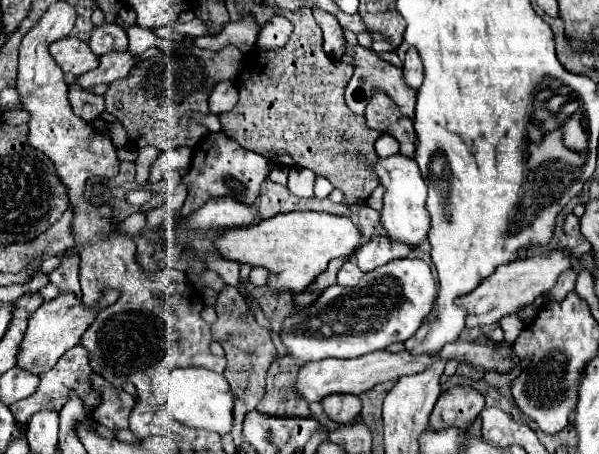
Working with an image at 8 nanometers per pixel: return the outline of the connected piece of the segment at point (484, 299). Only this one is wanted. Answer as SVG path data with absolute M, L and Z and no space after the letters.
M554 250L550 254L534 256L528 260L516 260L516 262L496 268L496 272L492 276L488 276L484 282L480 282L480 286L476 290L456 298L456 304L466 308L466 312L468 312L466 328L470 330L470 328L498 324L502 320L502 316L518 312L522 306L532 304L536 296L540 296L542 292L548 292L554 286L554 282L558 280L558 276L568 268L570 268L568 254L558 252L558 250Z

